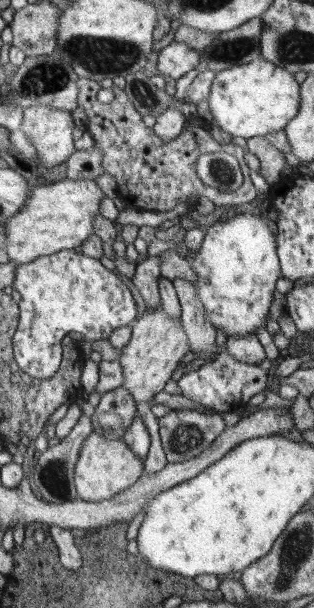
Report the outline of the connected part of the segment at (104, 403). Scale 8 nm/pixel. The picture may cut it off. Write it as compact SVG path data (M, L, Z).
M116 387L101 395L91 416L93 432L109 440L121 440L136 414L135 401L125 387Z

